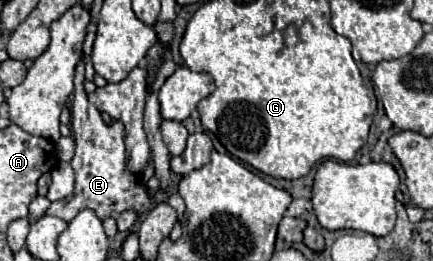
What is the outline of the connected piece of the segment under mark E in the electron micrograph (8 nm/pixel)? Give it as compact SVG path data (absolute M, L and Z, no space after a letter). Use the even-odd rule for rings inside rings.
M84 60L78 62L74 74L74 100L72 100L70 128L76 140L76 154L72 158L72 168L76 172L76 190L70 198L52 202L46 214L70 222L84 208L94 210L102 220L118 218L124 210L136 210L138 214L146 212L152 206L152 202L148 198L148 192L144 190L142 176L128 172L124 164L126 162L124 126L118 120L114 120L112 126L106 126L102 122L100 112L94 108L94 104L88 102L88 94L84 90Z

